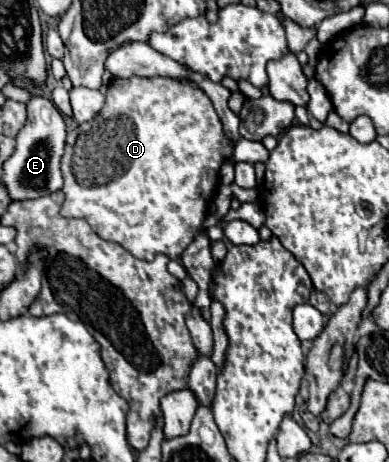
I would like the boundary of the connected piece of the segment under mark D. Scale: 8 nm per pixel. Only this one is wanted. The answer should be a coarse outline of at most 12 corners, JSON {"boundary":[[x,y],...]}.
{"boundary":[[116,78],[62,156],[60,214],[180,258],[212,192],[202,90]]}

